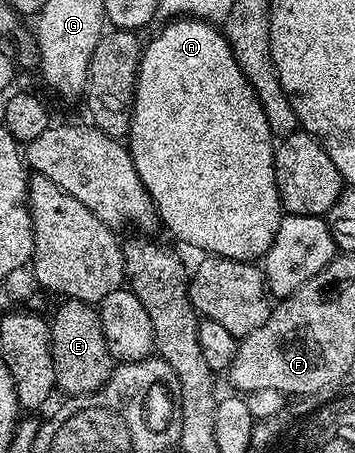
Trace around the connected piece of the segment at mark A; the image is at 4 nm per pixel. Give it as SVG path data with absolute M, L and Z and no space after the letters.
M174 17L167 23L170 24L160 28L151 37L150 44L147 42L143 46L142 60L138 66L138 80L134 90L134 108L128 136L130 156L136 165L136 173L140 173L140 181L154 202L154 210L161 226L163 223L180 242L187 243L190 247L199 247L206 255L219 255L247 261L261 260L268 253L276 237L276 229L280 229L280 221L284 214L274 176L275 144L272 142L270 122L260 105L257 93L254 92L254 86L240 69L225 34L219 28L217 31L214 28L217 26L213 22L193 17Z

